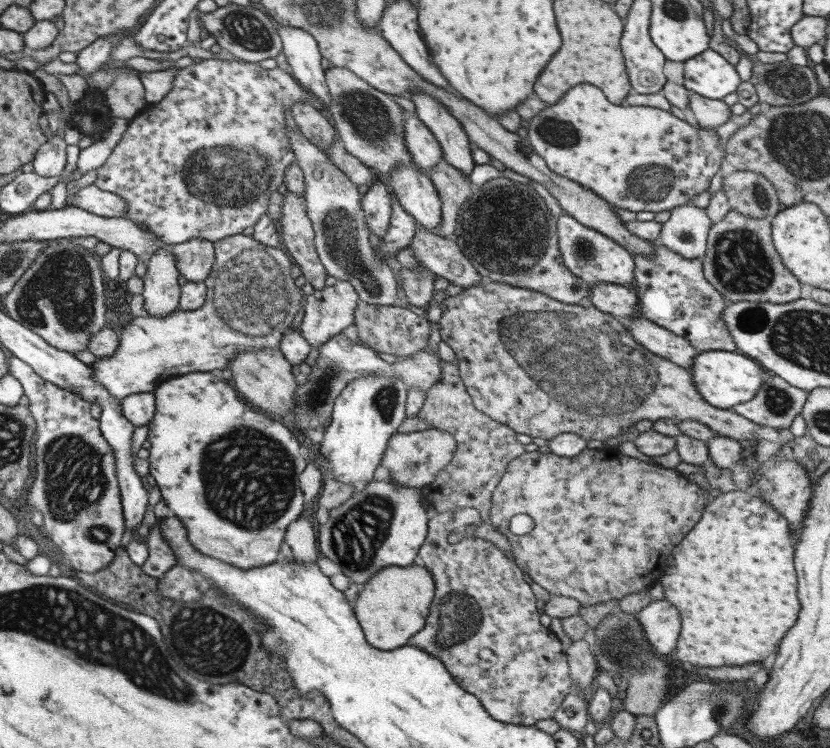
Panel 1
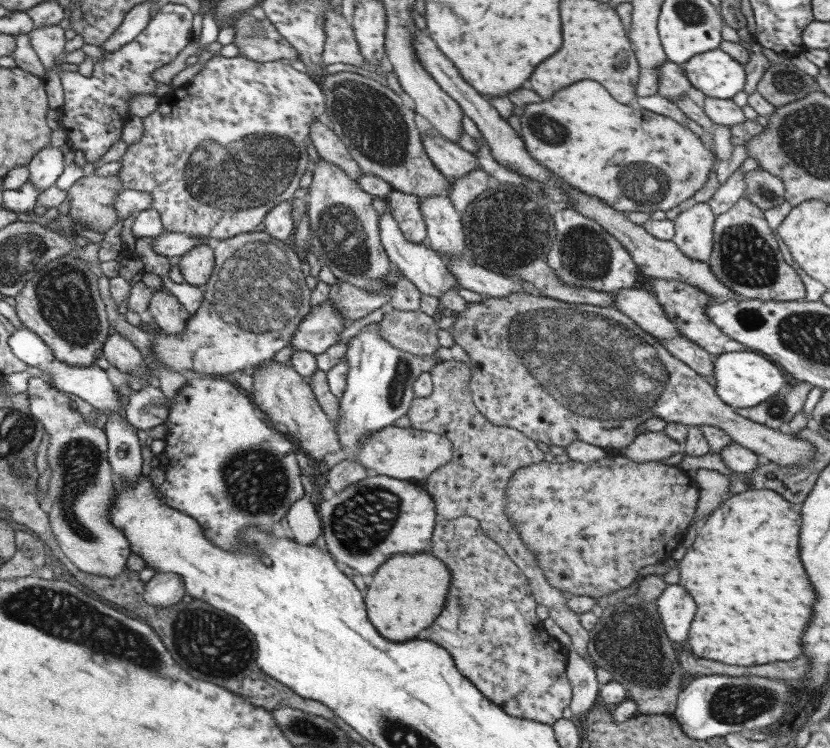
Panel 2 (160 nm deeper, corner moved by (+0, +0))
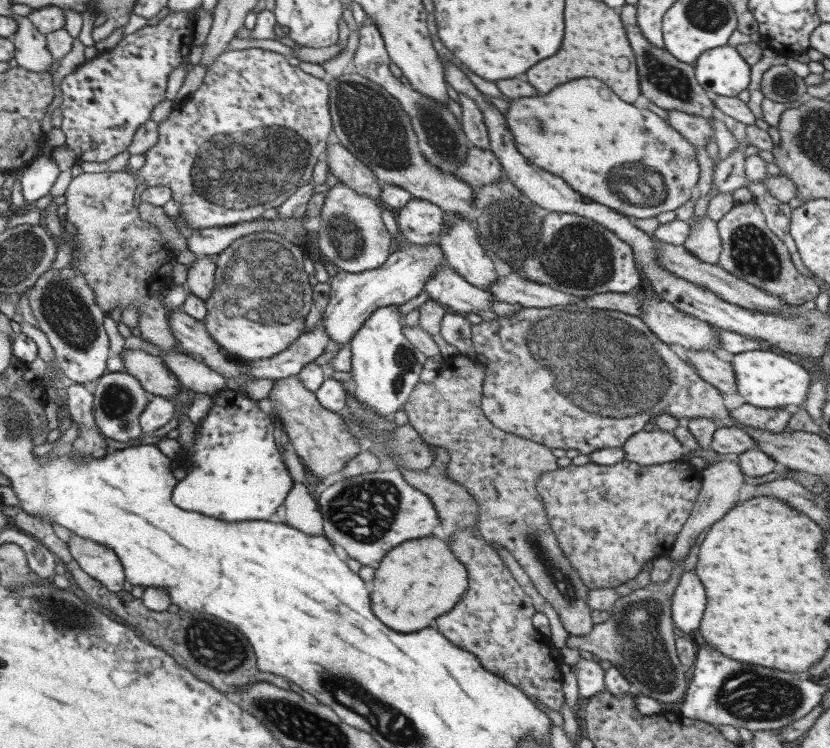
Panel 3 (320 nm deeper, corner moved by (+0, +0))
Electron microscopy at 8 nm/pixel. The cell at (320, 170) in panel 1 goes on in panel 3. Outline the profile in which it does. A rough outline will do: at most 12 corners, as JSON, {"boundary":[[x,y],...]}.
{"boundary":[[341,182],[318,216],[317,257],[352,273],[381,266],[393,239],[381,205]]}

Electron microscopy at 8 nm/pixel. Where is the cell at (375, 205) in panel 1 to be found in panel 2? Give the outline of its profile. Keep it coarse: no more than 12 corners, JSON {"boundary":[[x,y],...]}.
{"boundary":[[388,213],[378,215],[389,264],[438,299],[459,288],[439,254],[409,242]]}

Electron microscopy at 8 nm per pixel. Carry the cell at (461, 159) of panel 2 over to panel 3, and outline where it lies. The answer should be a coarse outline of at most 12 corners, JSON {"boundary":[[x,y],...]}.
{"boundary":[[473,146],[455,174],[473,189],[502,175],[489,148]]}

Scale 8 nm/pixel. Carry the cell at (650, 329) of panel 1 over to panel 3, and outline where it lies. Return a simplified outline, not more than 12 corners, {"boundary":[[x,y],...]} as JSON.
{"boundary":[[686,349],[689,365],[723,395],[736,394],[729,362]]}

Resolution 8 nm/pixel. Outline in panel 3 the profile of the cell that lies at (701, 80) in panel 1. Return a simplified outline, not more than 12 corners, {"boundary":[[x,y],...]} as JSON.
{"boundary":[[730,45],[692,66],[702,89],[736,97],[750,65]]}

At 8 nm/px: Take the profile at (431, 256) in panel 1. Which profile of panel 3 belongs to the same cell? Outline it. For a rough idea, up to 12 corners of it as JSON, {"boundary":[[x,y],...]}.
{"boundary":[[513,271],[489,291],[496,300],[525,308],[561,308],[582,297],[527,280]]}

